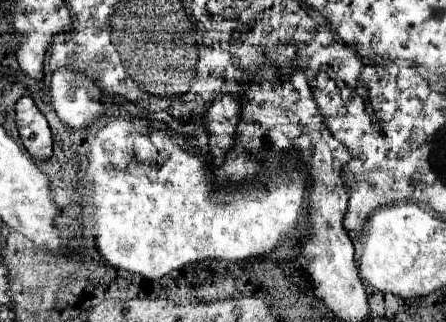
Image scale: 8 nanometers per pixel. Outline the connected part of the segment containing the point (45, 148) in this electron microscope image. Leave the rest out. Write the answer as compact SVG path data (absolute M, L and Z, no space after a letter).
M39 111L39 125L19 125L19 135L27 151L37 159L49 159L53 153L51 129Z

